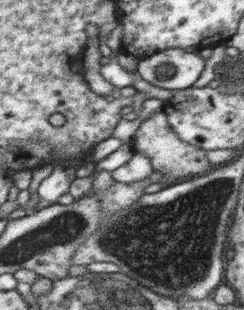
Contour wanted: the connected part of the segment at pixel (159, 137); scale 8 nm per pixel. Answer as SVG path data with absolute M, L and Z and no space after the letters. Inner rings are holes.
M161 110L157 113L151 113L140 123L135 129L131 145L133 152L140 152L149 157L152 171L158 172L165 180L185 178L185 176L195 177L213 169L212 164L206 160L203 149L196 149L176 137Z

